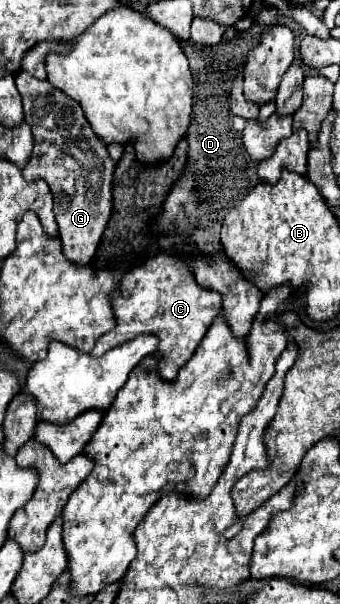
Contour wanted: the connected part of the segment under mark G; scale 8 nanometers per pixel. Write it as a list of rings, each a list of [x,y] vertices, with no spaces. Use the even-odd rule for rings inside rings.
[[[30,73],[16,75],[16,87],[24,103],[24,119],[32,127],[34,151],[24,167],[26,179],[44,179],[54,197],[54,215],[60,239],[70,261],[88,263],[98,249],[102,233],[112,215],[114,199],[114,167],[106,143],[94,135],[78,101],[70,99],[48,81],[40,81]]]

